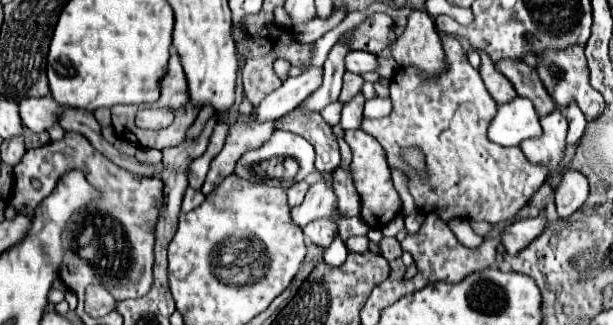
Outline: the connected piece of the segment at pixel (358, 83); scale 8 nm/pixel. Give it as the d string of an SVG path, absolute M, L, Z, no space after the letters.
M346 71L343 76L343 85L338 100L343 105L350 101L361 91L363 83L364 79L360 75Z

